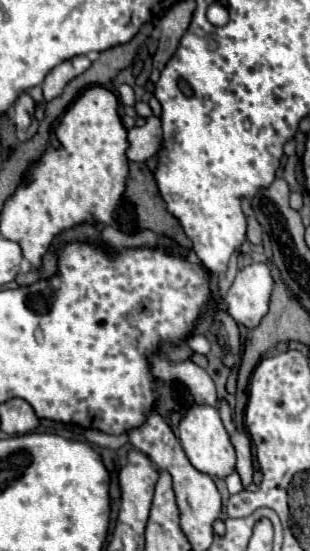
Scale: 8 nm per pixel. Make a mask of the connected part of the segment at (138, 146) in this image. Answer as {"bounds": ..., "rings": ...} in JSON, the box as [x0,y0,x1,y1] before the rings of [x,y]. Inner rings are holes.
{"bounds":[127,116,163,162],"rings":[[[157,116],[147,118],[145,126],[131,128],[127,134],[127,158],[133,162],[145,162],[161,148],[163,132],[161,132],[161,120]]]}

